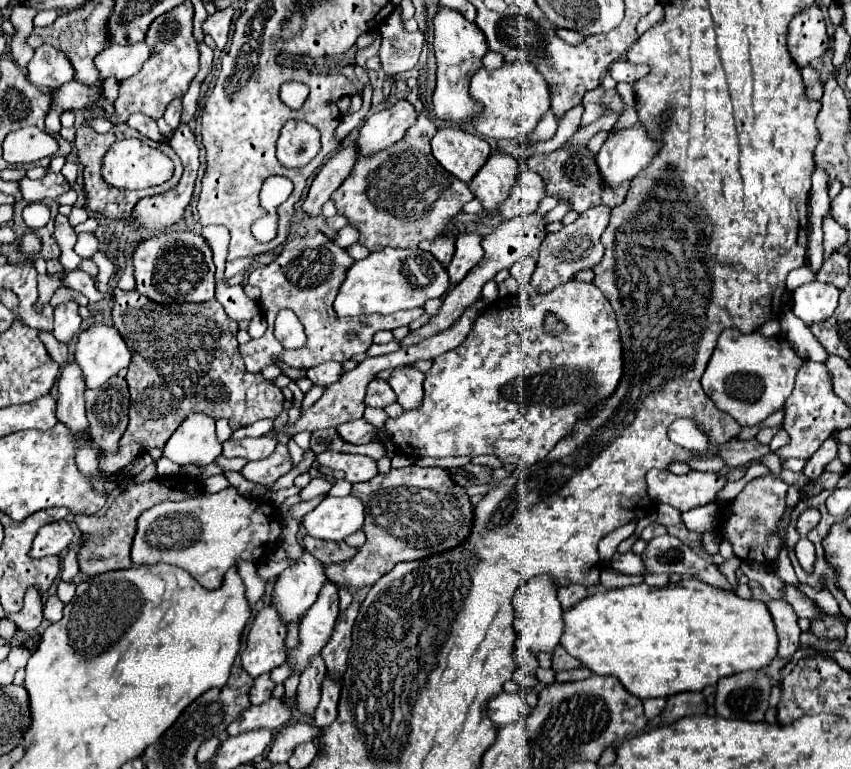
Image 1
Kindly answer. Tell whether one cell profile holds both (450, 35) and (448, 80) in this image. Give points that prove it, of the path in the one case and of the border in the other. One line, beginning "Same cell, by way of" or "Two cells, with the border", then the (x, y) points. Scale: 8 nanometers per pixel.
Same cell, by way of (446, 58), (442, 77)

